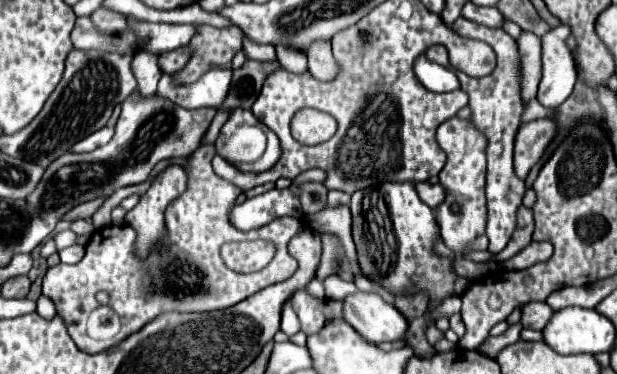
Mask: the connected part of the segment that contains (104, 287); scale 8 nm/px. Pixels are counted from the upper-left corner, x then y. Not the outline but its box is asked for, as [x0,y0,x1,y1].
[43,146,299,354]

